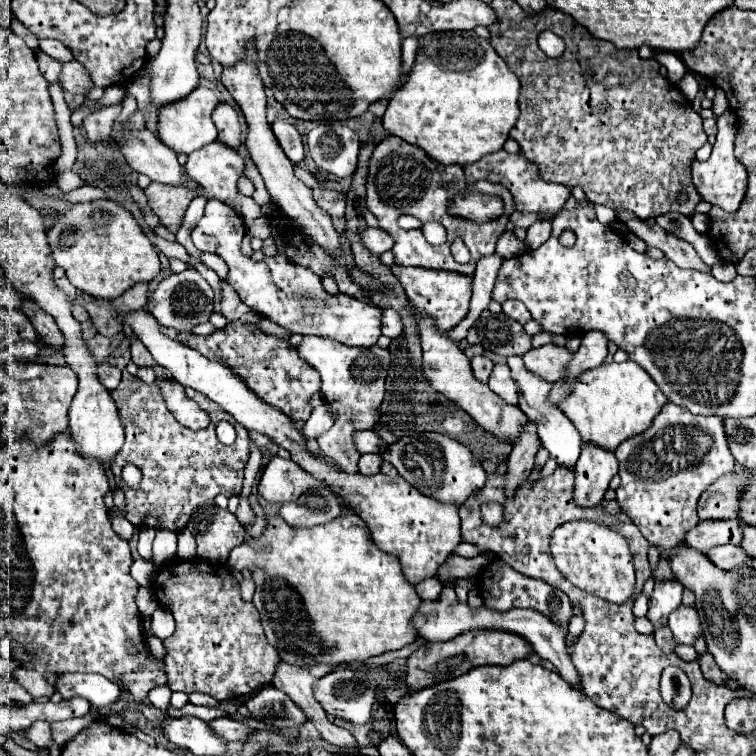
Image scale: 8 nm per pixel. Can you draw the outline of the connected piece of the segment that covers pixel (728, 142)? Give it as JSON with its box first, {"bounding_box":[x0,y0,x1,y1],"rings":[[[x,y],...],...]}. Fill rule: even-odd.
{"bounding_box":[692,110,748,212],"rings":[[[726,110],[716,118],[718,122],[718,134],[712,148],[712,154],[706,162],[692,162],[692,182],[696,190],[700,192],[702,200],[716,204],[728,212],[736,212],[748,186],[748,172],[746,166],[734,156],[734,134],[736,134],[736,114],[732,110]]]}

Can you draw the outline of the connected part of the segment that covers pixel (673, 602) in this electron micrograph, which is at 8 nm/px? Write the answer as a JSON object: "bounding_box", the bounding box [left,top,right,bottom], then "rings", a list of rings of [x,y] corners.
{"bounding_box":[648,582,684,628],"rings":[[[680,582],[656,584],[654,594],[650,598],[650,610],[648,610],[648,618],[652,620],[654,628],[666,626],[670,612],[674,612],[682,604],[682,590],[684,586]]]}

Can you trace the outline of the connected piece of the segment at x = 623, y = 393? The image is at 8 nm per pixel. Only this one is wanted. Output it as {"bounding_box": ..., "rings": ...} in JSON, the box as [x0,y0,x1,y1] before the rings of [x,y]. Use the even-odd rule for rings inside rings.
{"bounding_box":[560,360,668,450],"rings":[[[626,360],[622,364],[602,364],[578,376],[576,384],[572,384],[572,396],[564,400],[560,410],[572,420],[584,442],[614,450],[620,442],[646,432],[666,402],[668,398],[660,392],[650,374],[640,364]]]}

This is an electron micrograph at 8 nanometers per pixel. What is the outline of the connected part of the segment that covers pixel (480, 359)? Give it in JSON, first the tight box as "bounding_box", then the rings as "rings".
{"bounding_box":[472,356,494,382],"rings":[[[474,356],[474,358],[472,358],[474,376],[478,376],[480,382],[486,382],[486,380],[488,380],[492,368],[494,368],[494,364],[492,364],[490,358],[486,358],[486,356]]]}

